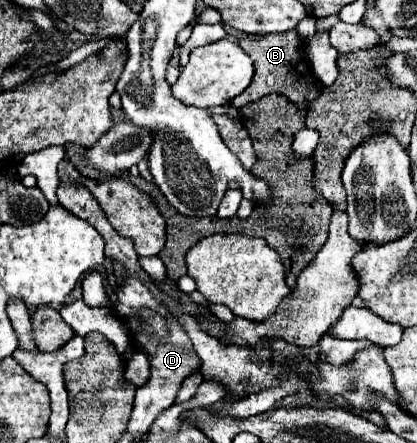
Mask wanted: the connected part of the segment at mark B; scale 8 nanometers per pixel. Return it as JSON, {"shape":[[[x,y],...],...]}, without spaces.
{"shape":[[[288,29],[284,33],[270,33],[262,35],[262,39],[250,39],[250,37],[240,37],[238,39],[240,47],[254,59],[256,73],[252,77],[252,83],[242,91],[238,97],[232,99],[232,105],[242,107],[252,101],[258,101],[264,95],[270,93],[280,93],[280,95],[290,95],[290,101],[296,103],[302,109],[308,109],[310,103],[320,95],[322,85],[310,71],[310,63],[306,57],[306,51],[302,49],[306,43],[298,37],[298,29]]]}

